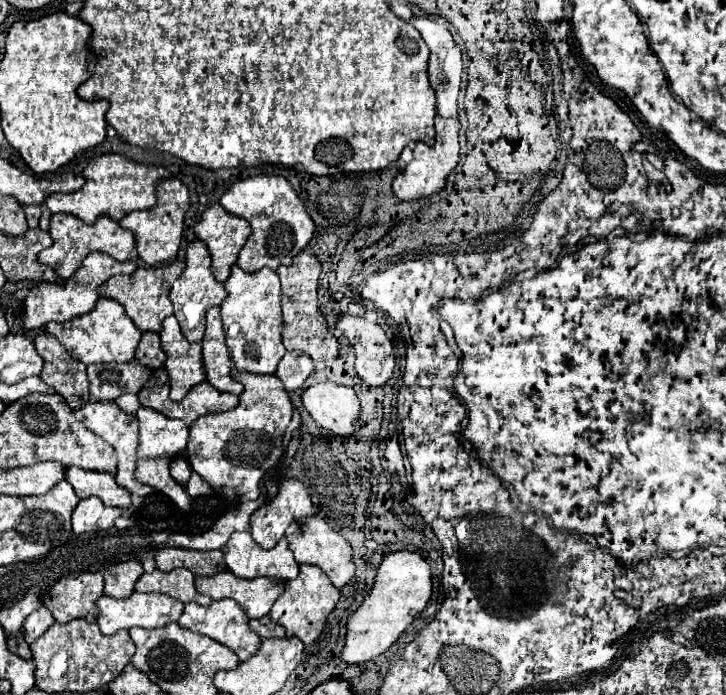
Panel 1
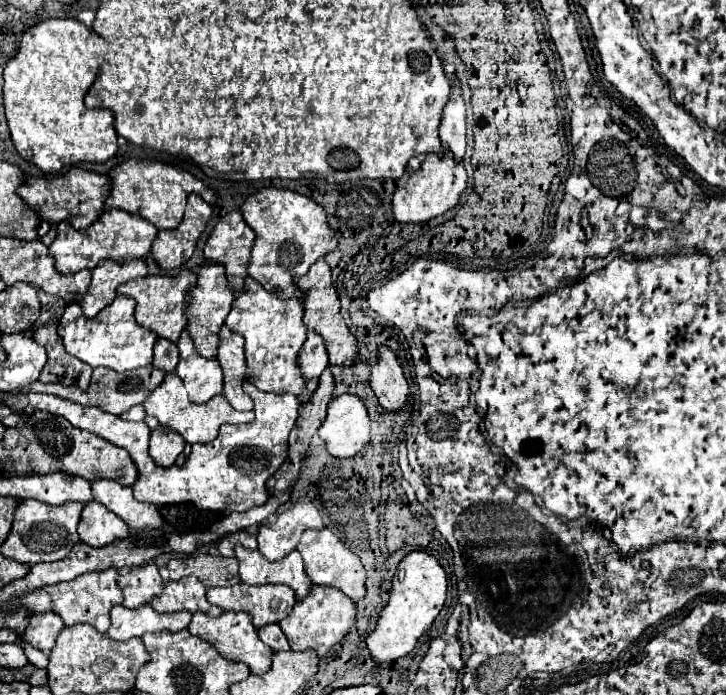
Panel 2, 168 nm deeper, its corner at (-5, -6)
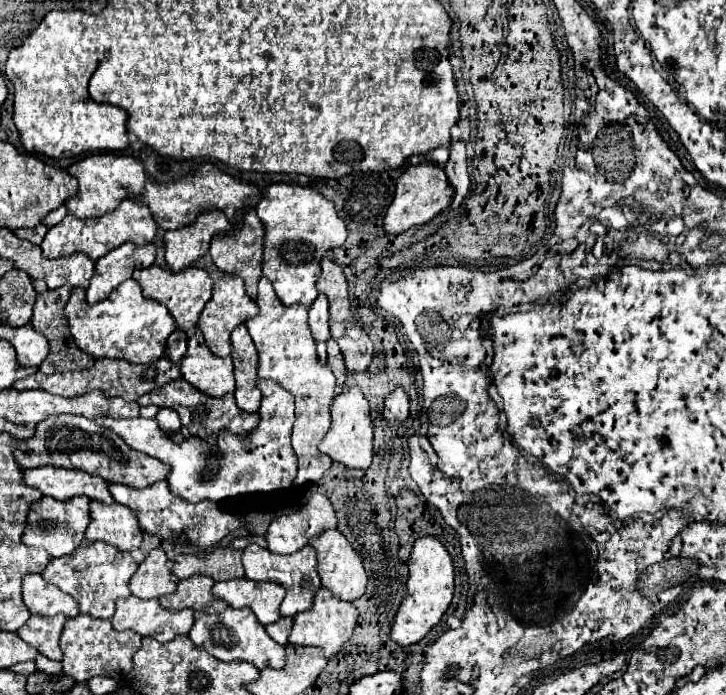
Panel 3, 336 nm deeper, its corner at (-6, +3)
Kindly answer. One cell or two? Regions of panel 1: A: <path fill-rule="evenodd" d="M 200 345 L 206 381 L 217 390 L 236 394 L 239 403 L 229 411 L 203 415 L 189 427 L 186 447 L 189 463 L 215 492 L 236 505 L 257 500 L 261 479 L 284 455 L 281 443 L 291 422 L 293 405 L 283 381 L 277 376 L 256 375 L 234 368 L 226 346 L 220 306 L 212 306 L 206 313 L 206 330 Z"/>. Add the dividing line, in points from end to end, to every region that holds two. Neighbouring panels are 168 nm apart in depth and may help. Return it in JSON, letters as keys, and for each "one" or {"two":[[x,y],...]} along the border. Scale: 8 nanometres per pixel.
{"A":{"two":[[233,366],[230,374],[243,386],[239,396]]}}

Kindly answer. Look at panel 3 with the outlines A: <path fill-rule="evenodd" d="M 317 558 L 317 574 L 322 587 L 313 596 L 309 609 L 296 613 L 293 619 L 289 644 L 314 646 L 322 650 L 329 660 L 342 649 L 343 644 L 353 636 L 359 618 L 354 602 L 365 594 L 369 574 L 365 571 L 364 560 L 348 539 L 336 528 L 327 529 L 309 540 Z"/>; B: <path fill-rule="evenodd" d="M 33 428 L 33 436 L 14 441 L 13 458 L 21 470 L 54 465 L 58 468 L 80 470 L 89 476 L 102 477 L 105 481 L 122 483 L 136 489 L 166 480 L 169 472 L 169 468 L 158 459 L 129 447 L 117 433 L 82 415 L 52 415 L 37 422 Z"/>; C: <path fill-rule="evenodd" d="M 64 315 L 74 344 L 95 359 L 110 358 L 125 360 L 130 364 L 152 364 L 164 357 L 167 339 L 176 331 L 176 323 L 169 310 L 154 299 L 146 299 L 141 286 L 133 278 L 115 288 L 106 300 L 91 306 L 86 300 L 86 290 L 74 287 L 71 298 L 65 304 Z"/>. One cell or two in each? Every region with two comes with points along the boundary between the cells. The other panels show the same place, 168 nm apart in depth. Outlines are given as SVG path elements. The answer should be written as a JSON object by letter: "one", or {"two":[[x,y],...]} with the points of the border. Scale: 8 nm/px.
{"A":{"two":[[322,587],[328,588],[343,600],[353,602]]},"B":"one","C":"one"}

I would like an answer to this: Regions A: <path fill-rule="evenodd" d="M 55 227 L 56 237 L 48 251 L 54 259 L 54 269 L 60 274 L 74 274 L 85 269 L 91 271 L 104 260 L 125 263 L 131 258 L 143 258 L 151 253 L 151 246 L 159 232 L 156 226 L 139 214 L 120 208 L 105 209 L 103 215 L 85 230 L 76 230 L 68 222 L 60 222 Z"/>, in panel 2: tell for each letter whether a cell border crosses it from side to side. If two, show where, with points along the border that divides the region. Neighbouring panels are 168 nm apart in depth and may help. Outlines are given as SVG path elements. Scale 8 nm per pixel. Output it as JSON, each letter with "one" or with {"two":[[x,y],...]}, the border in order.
{"A":"one"}

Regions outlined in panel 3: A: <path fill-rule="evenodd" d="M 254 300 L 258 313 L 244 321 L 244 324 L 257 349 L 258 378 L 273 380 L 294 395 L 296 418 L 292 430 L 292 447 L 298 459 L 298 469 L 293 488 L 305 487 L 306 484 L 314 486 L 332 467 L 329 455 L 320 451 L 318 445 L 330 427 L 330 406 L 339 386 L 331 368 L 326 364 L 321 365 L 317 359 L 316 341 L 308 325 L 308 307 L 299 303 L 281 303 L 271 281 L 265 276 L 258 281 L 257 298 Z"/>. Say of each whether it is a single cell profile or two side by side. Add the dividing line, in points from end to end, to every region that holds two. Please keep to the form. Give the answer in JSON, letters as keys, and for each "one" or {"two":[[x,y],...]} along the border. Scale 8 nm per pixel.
{"A":"one"}

